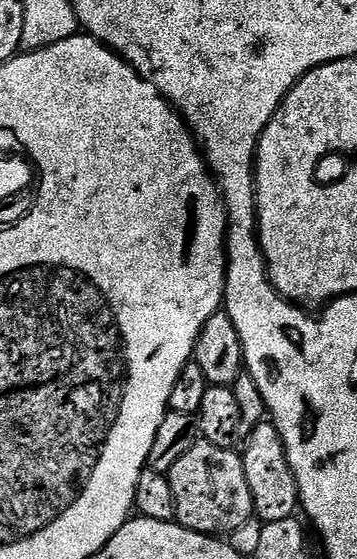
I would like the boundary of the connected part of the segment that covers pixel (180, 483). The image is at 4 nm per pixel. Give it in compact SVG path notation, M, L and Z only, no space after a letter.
M200 440L172 464L169 475L172 492L176 496L176 521L179 526L188 528L197 534L211 536L230 536L234 534L246 521L254 518L254 504L252 492L248 489L248 476L244 476L242 455L237 449L225 450L211 442Z

